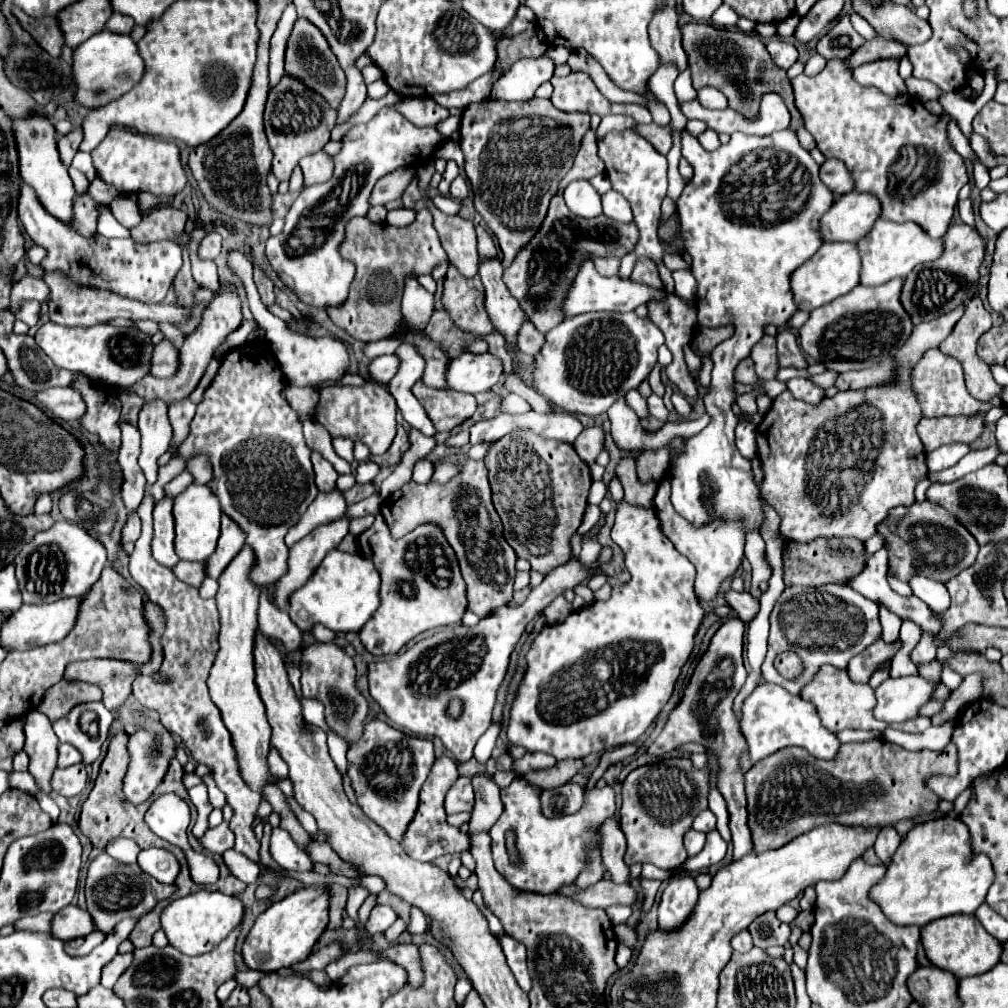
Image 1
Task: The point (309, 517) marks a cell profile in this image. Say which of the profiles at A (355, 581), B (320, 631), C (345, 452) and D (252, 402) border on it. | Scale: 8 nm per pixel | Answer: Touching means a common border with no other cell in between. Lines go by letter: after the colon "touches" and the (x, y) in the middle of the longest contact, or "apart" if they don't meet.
A: apart
B: apart
C: apart
D: touches (298, 520)

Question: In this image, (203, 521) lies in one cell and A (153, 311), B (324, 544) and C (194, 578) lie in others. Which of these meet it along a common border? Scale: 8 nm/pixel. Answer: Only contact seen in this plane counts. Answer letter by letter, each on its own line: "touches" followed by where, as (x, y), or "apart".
A: apart
B: apart
C: touches (191, 560)

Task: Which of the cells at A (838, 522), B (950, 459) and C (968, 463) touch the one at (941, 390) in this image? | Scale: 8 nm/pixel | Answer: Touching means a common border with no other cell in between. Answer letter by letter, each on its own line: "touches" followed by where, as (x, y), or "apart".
A: touches (909, 380)
B: apart
C: apart

